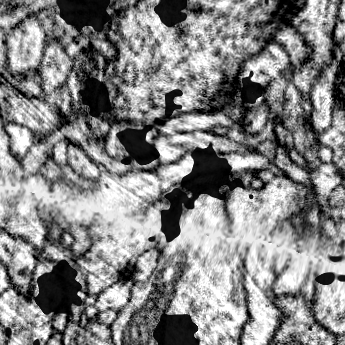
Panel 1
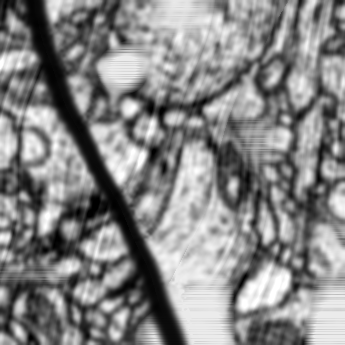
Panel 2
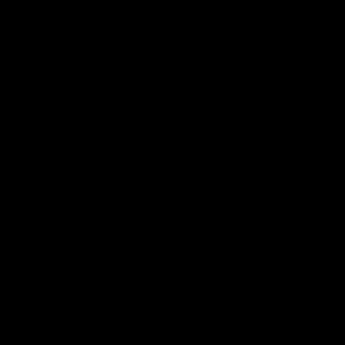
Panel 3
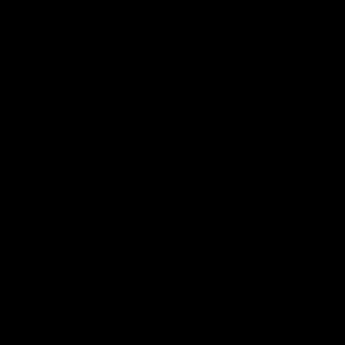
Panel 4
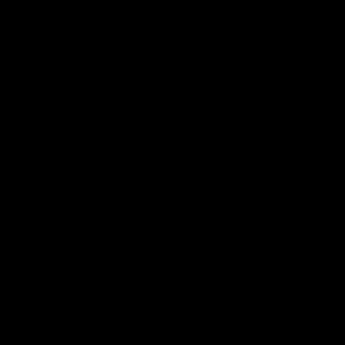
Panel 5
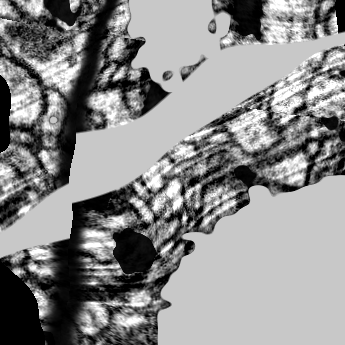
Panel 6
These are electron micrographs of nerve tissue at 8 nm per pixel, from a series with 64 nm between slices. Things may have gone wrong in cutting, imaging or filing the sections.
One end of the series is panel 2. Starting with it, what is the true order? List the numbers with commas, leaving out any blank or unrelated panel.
2, 6, 1

